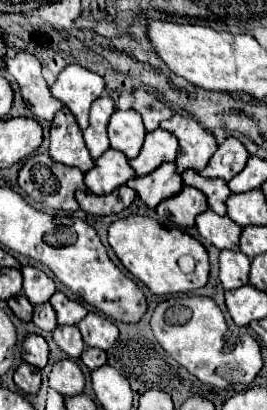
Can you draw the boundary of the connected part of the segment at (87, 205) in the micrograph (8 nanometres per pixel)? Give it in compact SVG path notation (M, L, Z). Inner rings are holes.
M121 186L115 192L105 194L105 196L97 196L83 190L79 190L75 196L77 196L79 206L85 212L95 214L95 216L109 216L109 214L119 214L121 210L129 208L129 204L135 198L135 192L129 186Z

